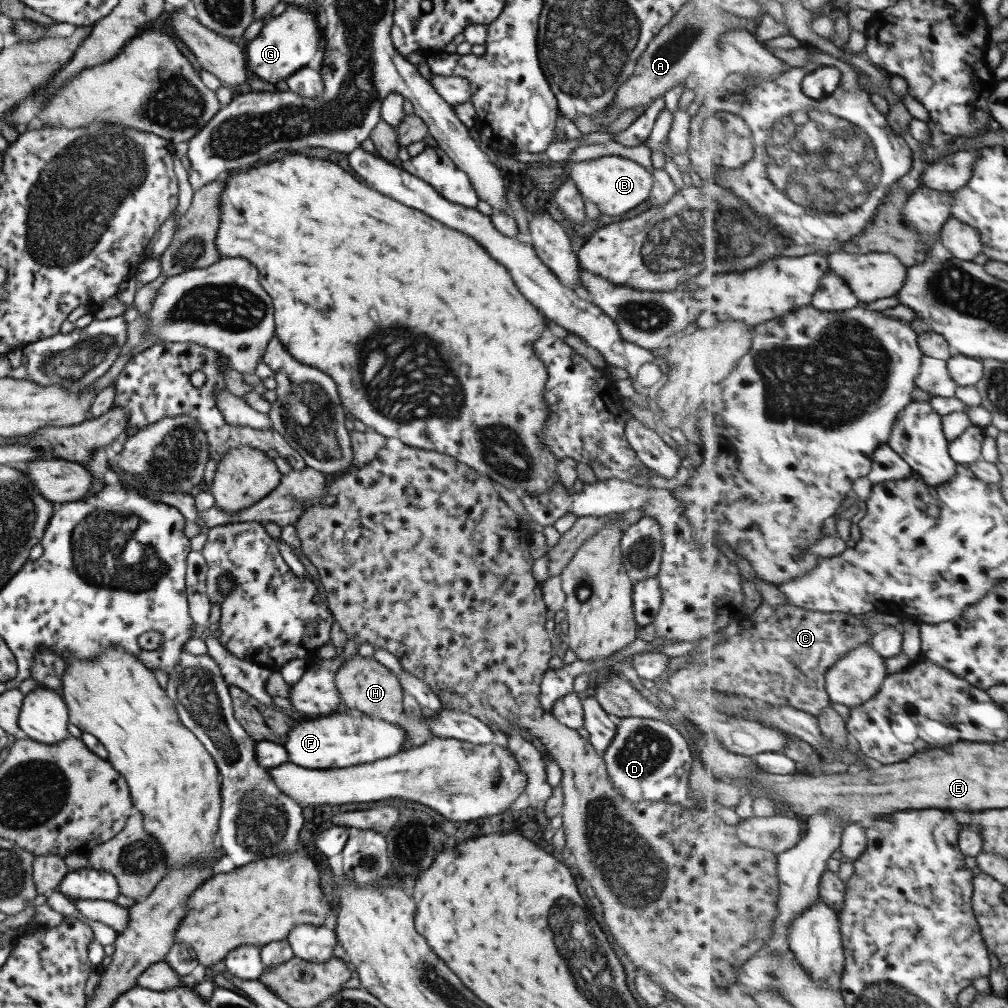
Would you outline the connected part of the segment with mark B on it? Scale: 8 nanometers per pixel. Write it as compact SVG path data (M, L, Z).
M606 155L595 159L574 162L570 166L569 178L574 182L580 196L597 207L601 216L619 216L635 208L648 198L653 184L651 171L627 158Z

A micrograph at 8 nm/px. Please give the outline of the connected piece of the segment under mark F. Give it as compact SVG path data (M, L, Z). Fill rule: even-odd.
M349 710L347 713L333 712L296 721L289 729L283 747L290 763L311 770L345 768L373 762L407 749L405 731L399 723L389 723L355 710Z

